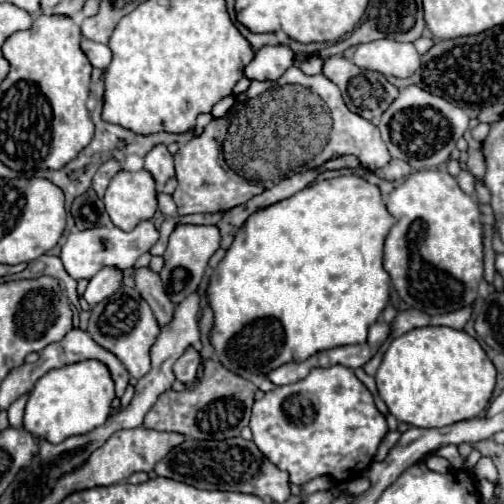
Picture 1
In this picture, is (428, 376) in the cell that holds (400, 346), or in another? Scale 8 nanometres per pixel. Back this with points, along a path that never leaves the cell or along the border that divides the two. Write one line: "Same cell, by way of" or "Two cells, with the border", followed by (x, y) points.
Same cell, by way of (429, 361)

